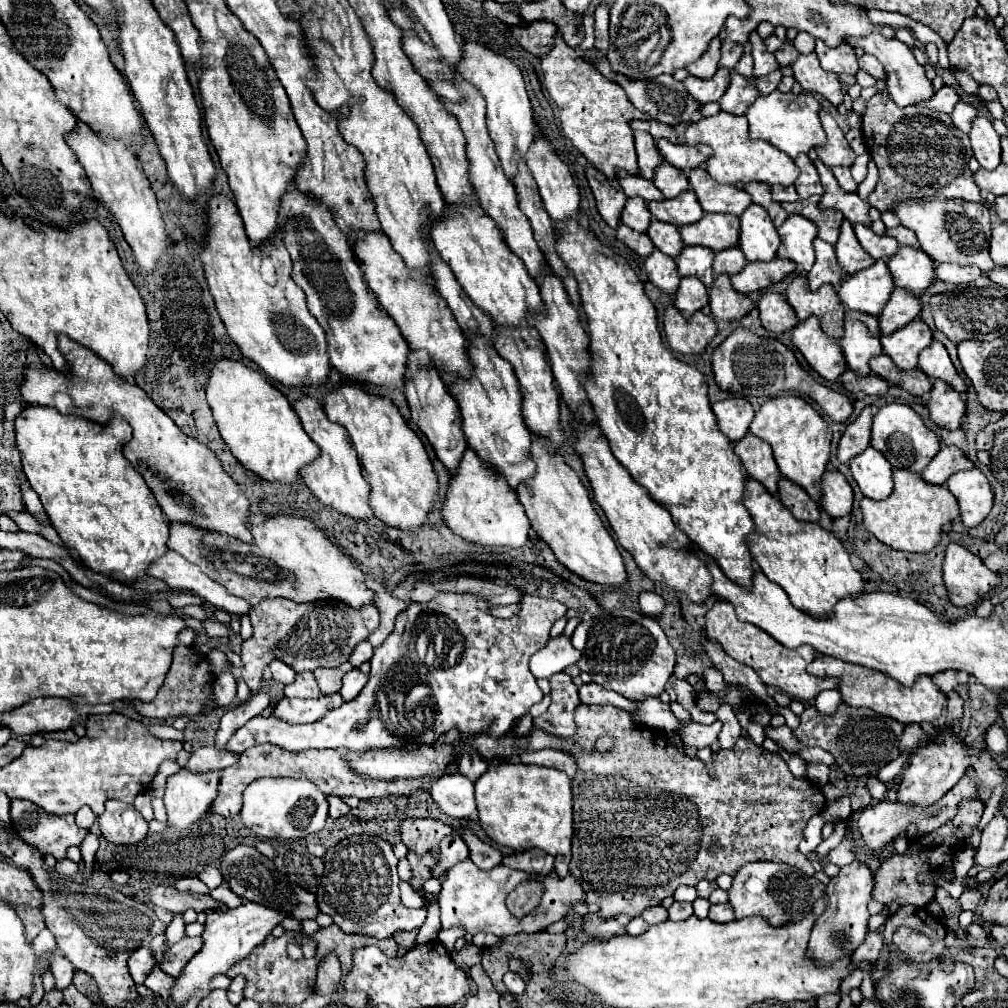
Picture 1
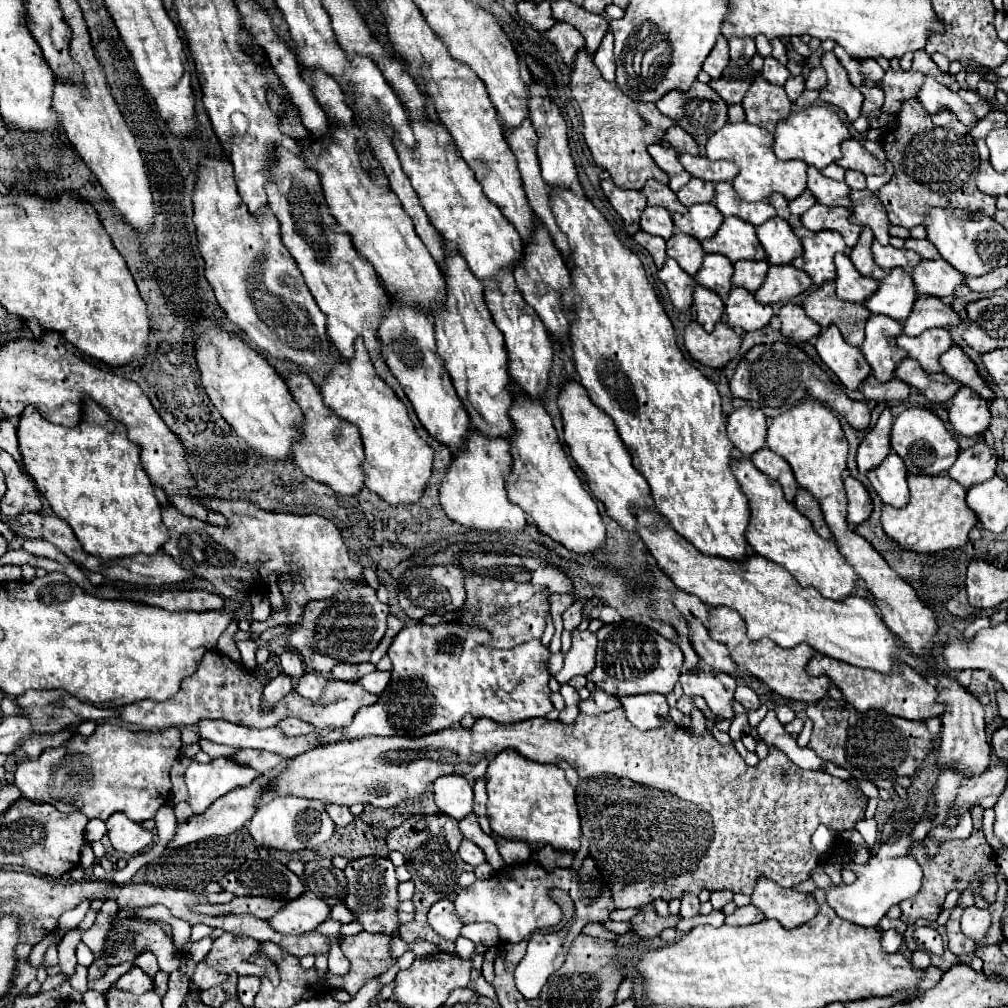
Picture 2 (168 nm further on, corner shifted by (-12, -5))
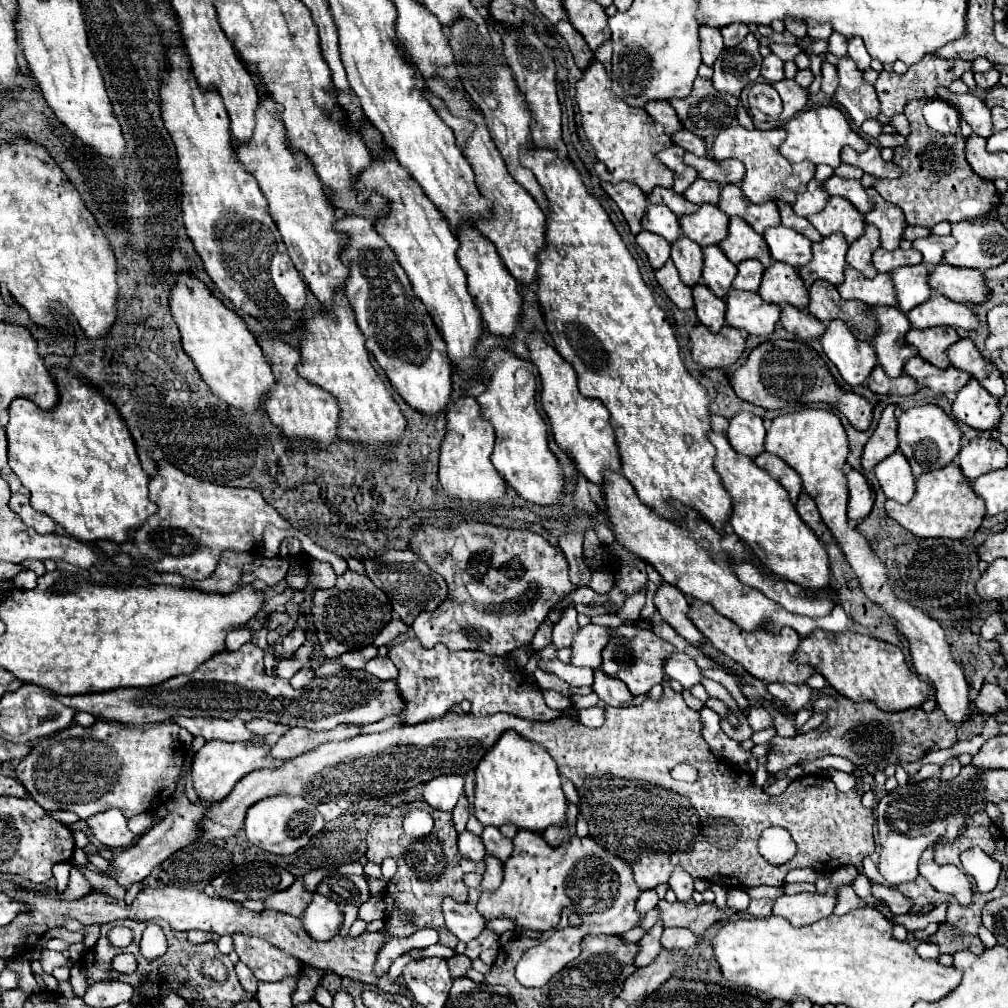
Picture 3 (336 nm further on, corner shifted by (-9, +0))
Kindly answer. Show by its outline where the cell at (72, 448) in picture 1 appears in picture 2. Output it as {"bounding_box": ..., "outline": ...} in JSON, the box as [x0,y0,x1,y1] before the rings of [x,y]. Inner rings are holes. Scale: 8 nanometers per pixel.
{"bounding_box":[17,403,167,561],"outline":[[[93,403],[93,409],[85,409],[77,427],[47,423],[35,407],[25,407],[19,415],[17,439],[25,471],[33,477],[37,491],[49,501],[55,515],[73,529],[87,553],[97,555],[103,561],[131,557],[137,553],[153,555],[167,541],[167,527],[161,521],[161,507],[155,497],[155,489],[141,467],[139,447],[127,439],[125,427],[115,423],[115,419],[111,419],[97,403]]]}

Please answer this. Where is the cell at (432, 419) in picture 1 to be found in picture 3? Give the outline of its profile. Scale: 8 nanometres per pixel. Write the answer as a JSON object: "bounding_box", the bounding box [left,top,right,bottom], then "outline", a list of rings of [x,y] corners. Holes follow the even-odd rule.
{"bounding_box":[336,216,452,414],"outline":[[[344,216],[336,222],[336,228],[348,234],[348,248],[342,254],[350,266],[346,294],[356,312],[356,322],[366,336],[368,352],[374,354],[406,404],[422,414],[444,414],[452,394],[452,364],[446,356],[444,340],[424,304],[414,296],[412,284],[398,264],[396,254],[366,218]]]}

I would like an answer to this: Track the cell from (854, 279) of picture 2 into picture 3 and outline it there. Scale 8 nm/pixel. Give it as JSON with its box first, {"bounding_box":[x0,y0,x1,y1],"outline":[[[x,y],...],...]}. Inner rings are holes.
{"bounding_box":[838,266,896,306],"outline":[[[846,266],[844,282],[838,286],[844,300],[860,300],[868,306],[896,306],[896,294],[892,290],[890,274],[878,274],[876,278],[866,278],[858,270]]]}

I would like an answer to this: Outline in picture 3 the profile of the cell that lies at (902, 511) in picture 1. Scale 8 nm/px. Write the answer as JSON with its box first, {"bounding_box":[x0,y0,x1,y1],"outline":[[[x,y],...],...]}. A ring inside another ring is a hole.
{"bounding_box":[886,462,986,540],"outline":[[[952,462],[940,470],[930,470],[916,478],[916,494],[908,504],[902,506],[894,500],[886,500],[886,514],[920,538],[960,540],[974,536],[986,514],[986,506],[982,498],[976,498],[970,480],[964,478],[960,468]]]}

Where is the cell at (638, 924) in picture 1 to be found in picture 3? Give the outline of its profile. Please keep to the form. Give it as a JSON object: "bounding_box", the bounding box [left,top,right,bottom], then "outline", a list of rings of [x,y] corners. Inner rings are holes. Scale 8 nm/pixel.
{"bounding_box":[660,928,698,950],"outline":[[[666,928],[662,932],[660,942],[664,948],[672,948],[672,950],[674,948],[688,948],[698,942],[698,936],[692,934],[690,930],[684,930],[684,928]]]}

